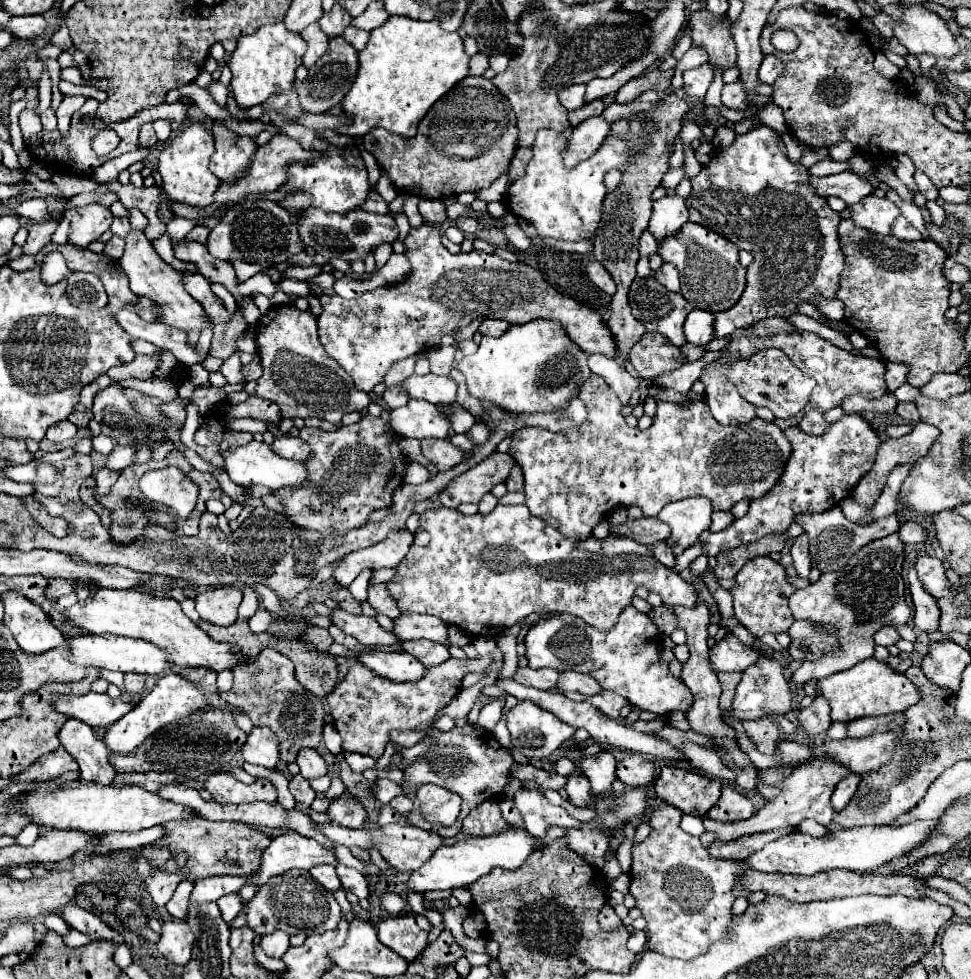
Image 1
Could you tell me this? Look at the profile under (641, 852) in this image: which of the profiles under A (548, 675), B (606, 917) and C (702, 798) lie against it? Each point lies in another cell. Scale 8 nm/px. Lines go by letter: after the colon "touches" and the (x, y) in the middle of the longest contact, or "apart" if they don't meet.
A: apart
B: apart
C: touches (675, 807)

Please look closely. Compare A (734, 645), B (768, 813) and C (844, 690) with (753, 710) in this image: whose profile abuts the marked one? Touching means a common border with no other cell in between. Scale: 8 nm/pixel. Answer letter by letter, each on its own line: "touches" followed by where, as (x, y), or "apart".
A: touches (752, 664)
B: apart
C: apart

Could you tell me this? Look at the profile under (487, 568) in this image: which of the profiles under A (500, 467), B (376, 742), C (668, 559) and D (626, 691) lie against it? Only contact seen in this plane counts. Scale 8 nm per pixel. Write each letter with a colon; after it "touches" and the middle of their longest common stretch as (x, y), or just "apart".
A: touches (449, 507)
B: touches (484, 637)
C: touches (660, 561)
D: touches (588, 623)

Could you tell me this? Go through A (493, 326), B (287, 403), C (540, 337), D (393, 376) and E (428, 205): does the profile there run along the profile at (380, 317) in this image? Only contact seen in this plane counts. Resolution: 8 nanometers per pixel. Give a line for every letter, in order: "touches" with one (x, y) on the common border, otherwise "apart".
A: touches (493, 318)
B: touches (336, 361)
C: touches (561, 324)
D: touches (395, 361)
E: touches (430, 223)

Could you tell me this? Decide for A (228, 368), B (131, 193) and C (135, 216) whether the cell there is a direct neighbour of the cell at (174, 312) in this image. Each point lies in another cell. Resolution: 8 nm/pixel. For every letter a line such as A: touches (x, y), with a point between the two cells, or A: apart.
A: apart
B: touches (146, 236)
C: touches (137, 229)

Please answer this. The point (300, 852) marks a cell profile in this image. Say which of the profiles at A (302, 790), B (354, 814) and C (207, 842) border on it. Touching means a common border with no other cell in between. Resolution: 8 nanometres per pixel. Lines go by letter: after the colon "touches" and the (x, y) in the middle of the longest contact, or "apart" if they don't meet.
A: apart
B: apart
C: touches (261, 857)

